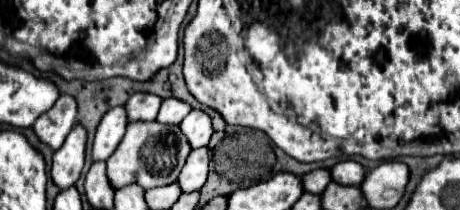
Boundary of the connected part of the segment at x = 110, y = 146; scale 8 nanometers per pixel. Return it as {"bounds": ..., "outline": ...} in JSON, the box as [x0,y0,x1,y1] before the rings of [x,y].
{"bounds":[92,105,128,161],"outline":[[[124,105],[110,109],[102,117],[102,121],[96,129],[94,145],[92,145],[94,161],[106,161],[116,151],[116,145],[120,143],[120,139],[126,133],[126,125],[128,125],[128,115],[124,115]]]}

